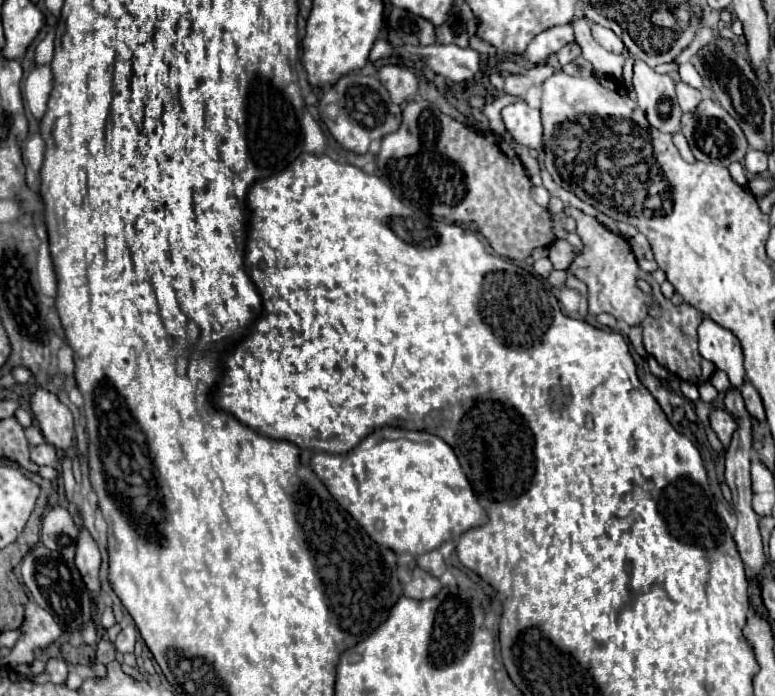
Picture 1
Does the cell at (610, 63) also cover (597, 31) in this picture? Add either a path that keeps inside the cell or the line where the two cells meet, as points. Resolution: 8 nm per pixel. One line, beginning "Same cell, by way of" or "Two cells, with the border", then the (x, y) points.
Two cells, with the border (591, 23), (592, 38), (595, 38), (595, 41), (600, 46), (603, 46), (608, 52), (624, 54)

